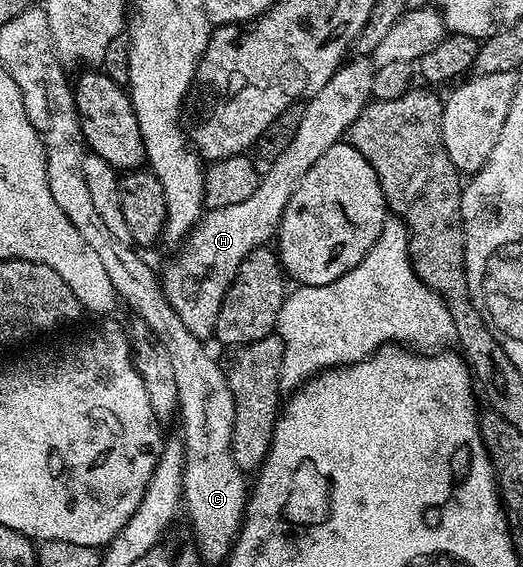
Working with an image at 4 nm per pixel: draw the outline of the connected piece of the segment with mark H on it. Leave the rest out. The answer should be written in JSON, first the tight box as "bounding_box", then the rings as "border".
{"bounding_box":[163,56,374,339],"border":[[[354,56],[342,63],[335,71],[335,75],[331,75],[331,79],[327,79],[323,91],[319,91],[314,97],[308,98],[304,102],[305,110],[303,119],[299,119],[299,131],[295,131],[291,143],[287,143],[285,150],[270,160],[273,162],[270,163],[269,170],[261,173],[261,181],[255,187],[251,199],[246,199],[244,203],[235,203],[231,207],[208,210],[180,246],[181,254],[166,267],[165,273],[163,269],[165,297],[169,300],[175,315],[179,315],[179,319],[183,319],[183,323],[187,327],[187,331],[191,331],[191,335],[209,339],[216,334],[219,307],[223,303],[239,267],[251,251],[260,249],[266,243],[274,240],[283,211],[287,207],[295,187],[299,187],[303,175],[307,175],[307,171],[311,171],[311,163],[315,163],[315,159],[319,159],[319,155],[323,155],[323,151],[327,151],[327,147],[338,144],[344,138],[347,127],[351,127],[351,123],[355,123],[355,119],[359,119],[359,115],[373,97],[374,68],[372,60],[359,56]]]}

